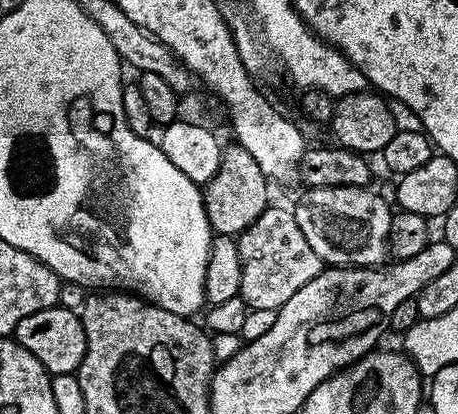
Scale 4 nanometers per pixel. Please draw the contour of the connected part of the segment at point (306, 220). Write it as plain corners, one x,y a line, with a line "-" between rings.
312,187
304,190
302,193
304,195
293,204
295,220
297,221
297,225
301,225
301,233
305,233
305,241
309,241
309,245
313,245
313,253
317,253
324,264
338,265
341,267
378,267
388,258
389,248
387,238
389,237
393,211
392,208
387,208
387,203
381,196
374,195
371,189
367,187

